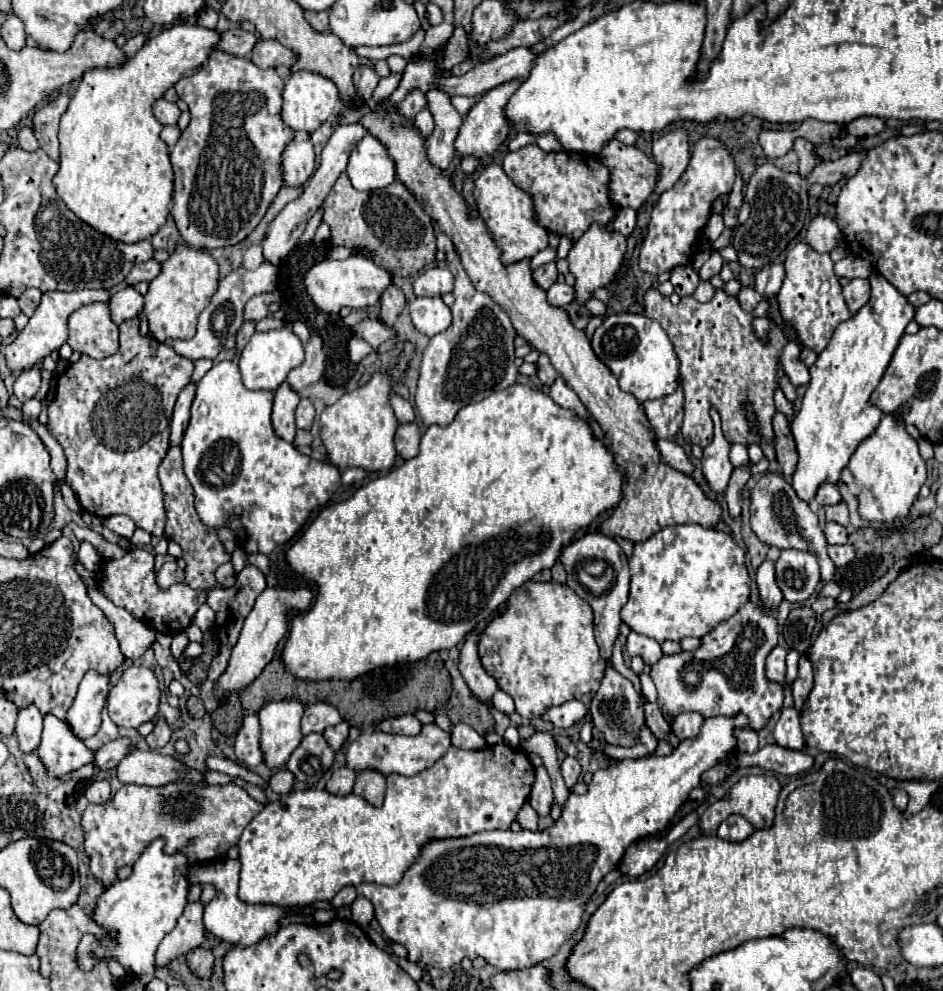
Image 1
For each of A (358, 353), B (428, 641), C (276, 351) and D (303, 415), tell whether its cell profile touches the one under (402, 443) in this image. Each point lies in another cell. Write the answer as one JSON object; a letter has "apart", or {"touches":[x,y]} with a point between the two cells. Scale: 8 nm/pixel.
{"A":"apart","B":{"touches":[418,450]},"C":"apart","D":"apart"}

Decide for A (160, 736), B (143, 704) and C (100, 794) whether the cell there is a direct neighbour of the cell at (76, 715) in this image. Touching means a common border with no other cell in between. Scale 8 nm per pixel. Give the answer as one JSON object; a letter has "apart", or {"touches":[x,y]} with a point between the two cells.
{"A":"apart","B":{"touches":[107,696]},"C":"apart"}

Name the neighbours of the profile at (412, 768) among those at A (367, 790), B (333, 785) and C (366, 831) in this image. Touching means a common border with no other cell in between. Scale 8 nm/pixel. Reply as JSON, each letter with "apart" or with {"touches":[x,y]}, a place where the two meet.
{"A":{"touches":[373,771]},"B":{"touches":[350,768]},"C":{"touches":[419,771]}}

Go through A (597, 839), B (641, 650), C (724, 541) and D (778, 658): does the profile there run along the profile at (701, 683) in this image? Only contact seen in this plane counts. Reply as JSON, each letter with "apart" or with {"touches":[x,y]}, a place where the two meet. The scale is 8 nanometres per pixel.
{"A":{"touches":[733,716]},"B":{"touches":[658,660]},"C":{"touches":[726,619]},"D":{"touches":[765,672]}}

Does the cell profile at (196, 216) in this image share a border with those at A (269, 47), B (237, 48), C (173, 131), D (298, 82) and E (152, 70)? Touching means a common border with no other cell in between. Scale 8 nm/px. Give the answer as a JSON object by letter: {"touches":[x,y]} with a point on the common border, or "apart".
{"A":{"touches":[262,67]},"B":{"touches":[232,54]},"C":{"touches":[177,140]},"D":{"touches":[282,107]},"E":{"touches":[173,180]}}

